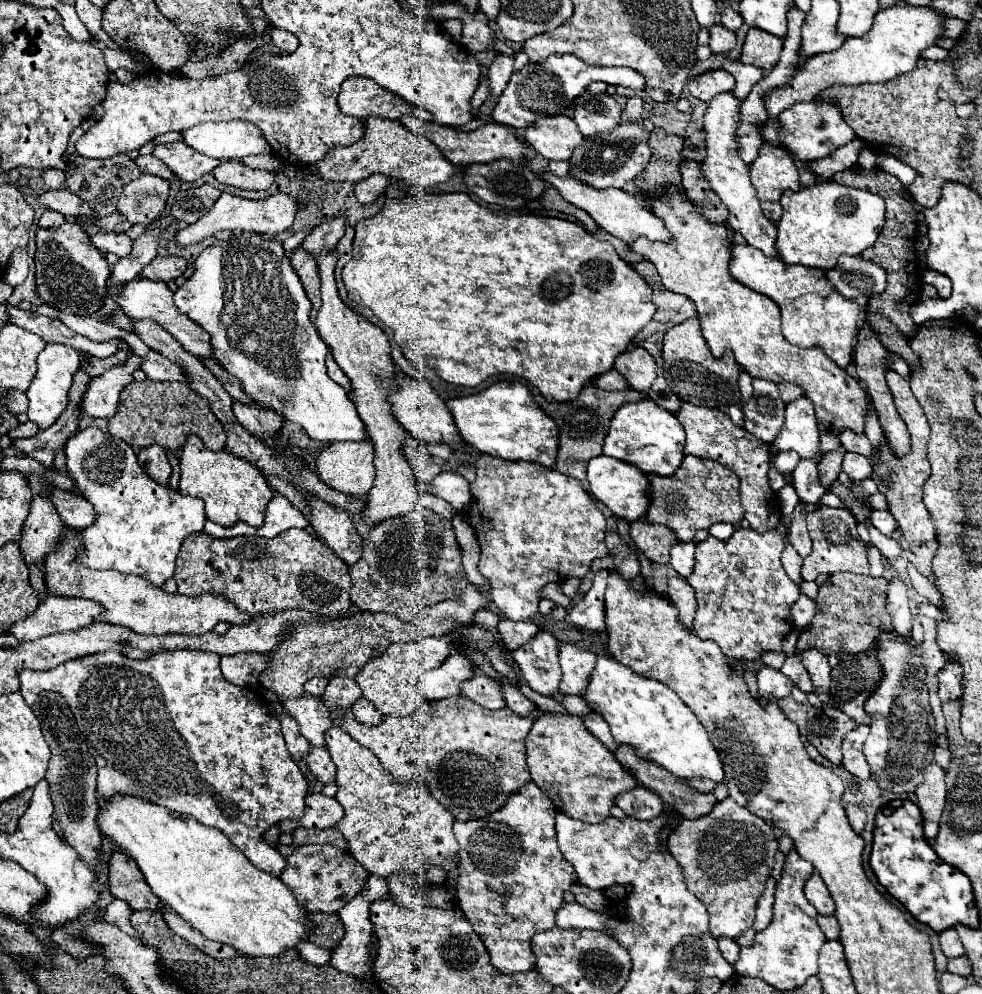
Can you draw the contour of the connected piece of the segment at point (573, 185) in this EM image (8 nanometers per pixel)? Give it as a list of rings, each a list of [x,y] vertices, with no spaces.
[[[542,171],[538,175],[540,175],[542,181],[556,187],[560,191],[560,195],[564,197],[564,201],[584,209],[598,223],[598,227],[606,229],[608,233],[622,239],[624,243],[632,245],[642,235],[648,237],[650,241],[668,241],[668,229],[664,227],[662,219],[658,219],[656,215],[652,215],[652,211],[642,207],[642,199],[638,195],[628,195],[622,189],[592,189],[590,185],[584,185],[582,181],[576,181],[570,175],[558,177],[552,171]]]

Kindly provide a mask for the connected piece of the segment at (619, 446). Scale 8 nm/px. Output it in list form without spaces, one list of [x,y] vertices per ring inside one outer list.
[[[652,399],[622,405],[612,417],[610,431],[604,441],[604,455],[636,465],[642,473],[672,475],[684,459],[684,427],[674,413],[662,409]]]

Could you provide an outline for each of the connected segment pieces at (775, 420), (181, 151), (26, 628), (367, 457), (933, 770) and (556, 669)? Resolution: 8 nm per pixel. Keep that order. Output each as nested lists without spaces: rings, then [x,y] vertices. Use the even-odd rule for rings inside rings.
[[[754,379],[754,393],[752,397],[742,405],[742,413],[744,413],[744,429],[754,433],[756,437],[760,437],[766,443],[772,443],[774,437],[778,435],[778,431],[784,425],[784,401],[780,399],[780,391],[778,385],[766,379]]]
[[[182,141],[170,145],[156,145],[154,155],[160,161],[164,161],[180,181],[196,181],[198,177],[210,173],[220,163],[212,157],[204,157],[202,153],[196,153]]]
[[[48,595],[40,607],[28,615],[28,619],[16,621],[10,633],[18,641],[34,641],[52,633],[76,631],[92,625],[102,611],[104,609],[100,609],[100,605],[94,601]]]
[[[340,441],[340,443],[330,443],[318,457],[318,477],[332,489],[344,493],[344,495],[356,495],[362,497],[372,489],[372,481],[376,477],[374,469],[374,447],[372,441]]]
[[[930,763],[924,769],[924,781],[916,787],[916,805],[924,817],[924,835],[926,839],[934,839],[938,835],[938,821],[946,803],[946,785],[944,785],[944,769],[936,763]]]
[[[548,631],[536,633],[532,641],[512,651],[512,657],[532,691],[546,697],[560,691],[562,671],[558,663],[558,641]]]

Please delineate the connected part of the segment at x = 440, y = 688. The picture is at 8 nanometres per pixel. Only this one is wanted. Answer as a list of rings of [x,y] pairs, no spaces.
[[[464,655],[448,657],[440,667],[424,673],[420,677],[420,689],[429,701],[446,699],[452,695],[460,695],[458,683],[464,679],[472,679],[472,661]]]

